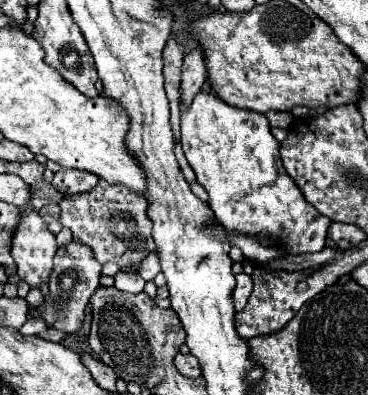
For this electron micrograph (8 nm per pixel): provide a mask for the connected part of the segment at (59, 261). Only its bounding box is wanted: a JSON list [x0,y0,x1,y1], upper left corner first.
[35,242,99,334]

